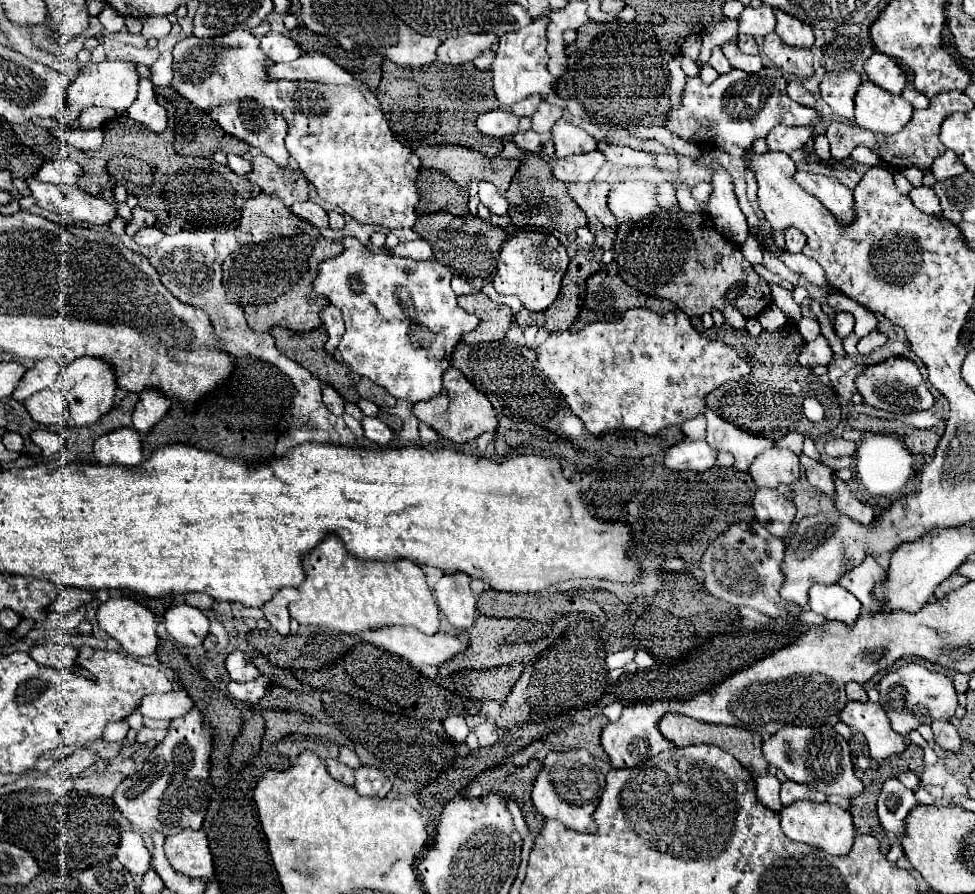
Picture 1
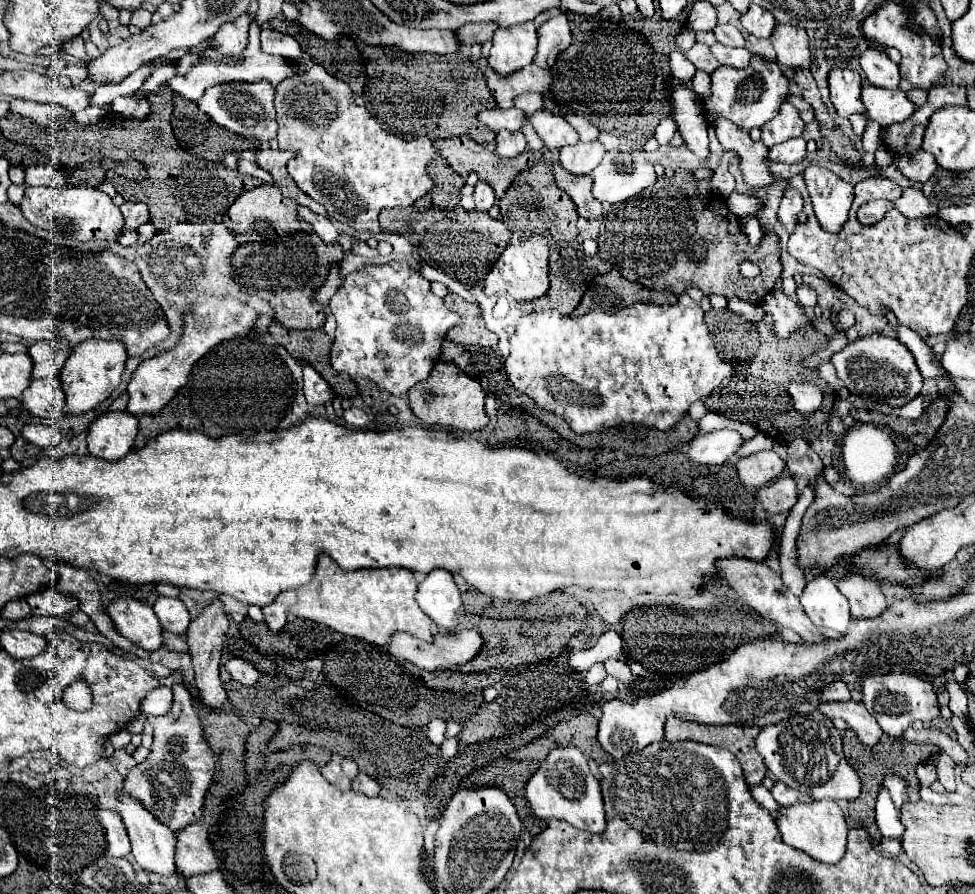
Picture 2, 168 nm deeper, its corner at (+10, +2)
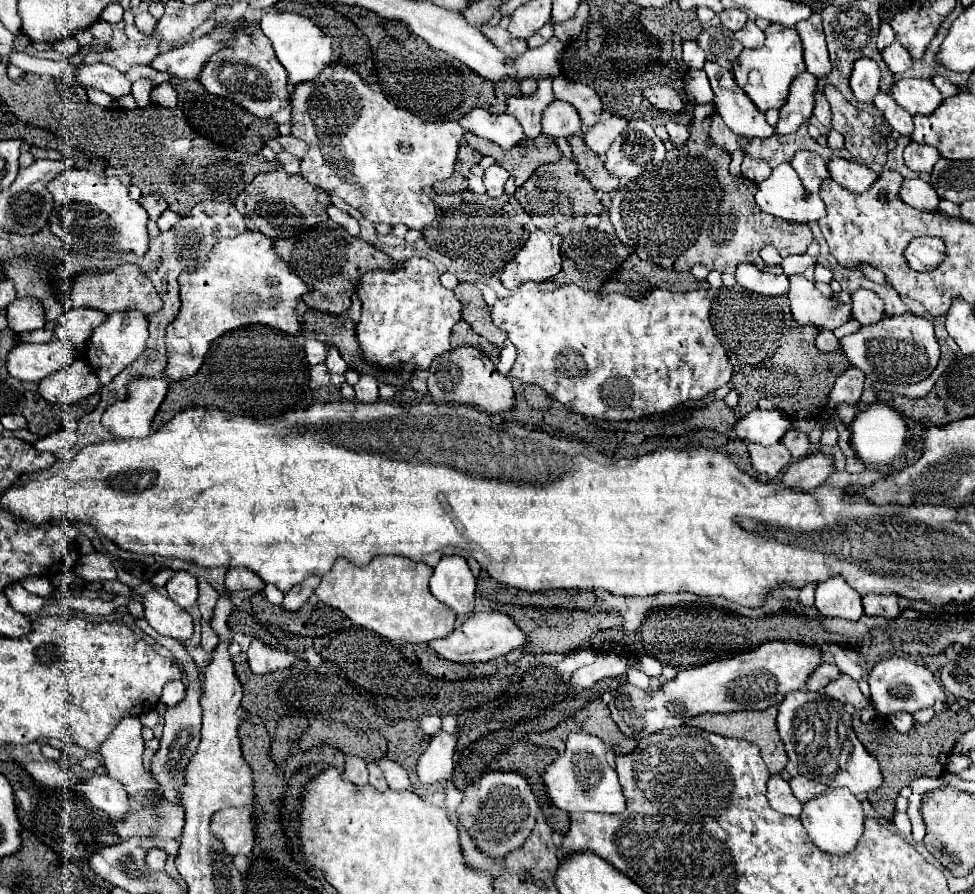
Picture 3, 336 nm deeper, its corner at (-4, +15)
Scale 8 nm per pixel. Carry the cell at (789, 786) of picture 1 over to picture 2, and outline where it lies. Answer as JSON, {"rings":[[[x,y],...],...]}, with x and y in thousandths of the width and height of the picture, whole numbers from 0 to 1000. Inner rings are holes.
{"rings":[[[796,875],[790,886],[792,886],[794,895],[796,895],[800,902],[812,902],[812,899],[818,897],[818,884],[806,879],[804,875]]]}

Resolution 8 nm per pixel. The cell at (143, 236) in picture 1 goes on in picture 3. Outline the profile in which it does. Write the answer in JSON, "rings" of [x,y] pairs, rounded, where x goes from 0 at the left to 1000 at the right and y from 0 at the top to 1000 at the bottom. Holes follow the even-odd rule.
{"rings":[[[170,234],[170,236],[166,238],[166,243],[162,245],[162,254],[164,254],[164,258],[174,258],[176,254],[181,254],[181,249],[185,249],[185,245],[187,245],[187,243],[185,243],[183,238]]]}

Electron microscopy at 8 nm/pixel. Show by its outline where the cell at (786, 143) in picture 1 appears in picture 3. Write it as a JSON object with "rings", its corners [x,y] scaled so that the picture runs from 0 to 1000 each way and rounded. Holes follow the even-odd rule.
{"rings":[[[829,79],[821,82],[810,95],[808,113],[800,122],[800,135],[796,140],[796,149],[800,151],[814,149],[827,133],[833,131],[835,104],[837,104],[837,86],[833,86]]]}

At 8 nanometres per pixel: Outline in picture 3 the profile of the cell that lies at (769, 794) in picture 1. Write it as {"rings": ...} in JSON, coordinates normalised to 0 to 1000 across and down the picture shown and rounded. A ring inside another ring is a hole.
{"rings":[[[790,867],[786,891],[794,907],[802,912],[810,912],[810,914],[821,914],[823,898],[814,891],[810,878],[800,867]]]}

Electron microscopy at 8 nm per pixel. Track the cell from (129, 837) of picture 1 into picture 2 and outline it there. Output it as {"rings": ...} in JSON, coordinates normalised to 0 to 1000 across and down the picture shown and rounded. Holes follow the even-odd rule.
{"rings":[[[101,906],[98,911],[109,933],[111,955],[121,960],[131,960],[135,953],[135,946],[133,946],[125,915],[119,908],[107,908],[107,906]]]}

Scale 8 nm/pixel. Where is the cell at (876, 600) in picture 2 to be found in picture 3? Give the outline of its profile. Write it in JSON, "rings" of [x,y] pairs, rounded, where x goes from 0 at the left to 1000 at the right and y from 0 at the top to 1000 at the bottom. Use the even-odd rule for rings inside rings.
{"rings":[[[886,666],[884,668],[884,677],[886,677],[886,686],[890,690],[909,690],[909,692],[917,692],[923,688],[923,679],[921,679],[921,668],[919,666]]]}

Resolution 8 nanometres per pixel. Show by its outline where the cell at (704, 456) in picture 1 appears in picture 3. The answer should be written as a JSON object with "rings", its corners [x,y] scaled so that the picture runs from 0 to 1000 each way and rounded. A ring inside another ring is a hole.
{"rings":[[[775,457],[755,473],[753,484],[757,491],[769,496],[794,498],[804,489],[804,484],[810,480],[812,473],[814,469],[800,457],[790,457],[790,460]]]}

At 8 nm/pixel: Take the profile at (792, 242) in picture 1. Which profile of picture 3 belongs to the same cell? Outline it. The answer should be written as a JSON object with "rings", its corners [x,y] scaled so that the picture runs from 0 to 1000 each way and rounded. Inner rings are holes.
{"rings":[[[821,169],[816,171],[816,176],[810,180],[812,189],[818,194],[823,207],[829,214],[839,214],[843,202],[851,198],[849,189],[847,189],[847,178],[843,178],[839,171],[829,171],[829,169]]]}

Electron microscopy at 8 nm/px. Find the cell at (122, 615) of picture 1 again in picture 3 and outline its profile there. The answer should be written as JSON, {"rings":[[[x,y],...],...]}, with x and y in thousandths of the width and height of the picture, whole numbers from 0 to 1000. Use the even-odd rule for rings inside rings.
{"rings":[[[162,661],[148,666],[148,690],[162,708],[170,713],[191,717],[199,708],[197,688]]]}

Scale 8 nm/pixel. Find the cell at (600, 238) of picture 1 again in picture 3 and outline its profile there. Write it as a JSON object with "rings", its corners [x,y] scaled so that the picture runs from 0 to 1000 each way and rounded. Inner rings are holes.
{"rings":[[[595,151],[585,153],[585,164],[587,164],[587,169],[589,169],[591,182],[593,182],[595,191],[599,194],[599,198],[601,198],[611,211],[617,211],[617,191],[622,191],[619,180],[601,164],[601,160],[599,160],[599,155],[597,155]]]}

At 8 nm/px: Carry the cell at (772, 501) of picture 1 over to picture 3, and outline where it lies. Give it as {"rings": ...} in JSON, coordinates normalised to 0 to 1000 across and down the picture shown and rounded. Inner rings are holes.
{"rings":[[[839,504],[839,507],[831,507],[825,513],[814,516],[806,525],[802,540],[812,547],[831,549],[831,547],[843,543],[853,529],[855,529],[855,513]]]}

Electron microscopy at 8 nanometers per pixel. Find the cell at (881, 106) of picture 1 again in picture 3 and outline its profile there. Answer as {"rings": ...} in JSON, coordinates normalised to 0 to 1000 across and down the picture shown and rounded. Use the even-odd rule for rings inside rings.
{"rings":[[[925,88],[915,95],[917,113],[933,129],[954,129],[968,113],[954,88]]]}

